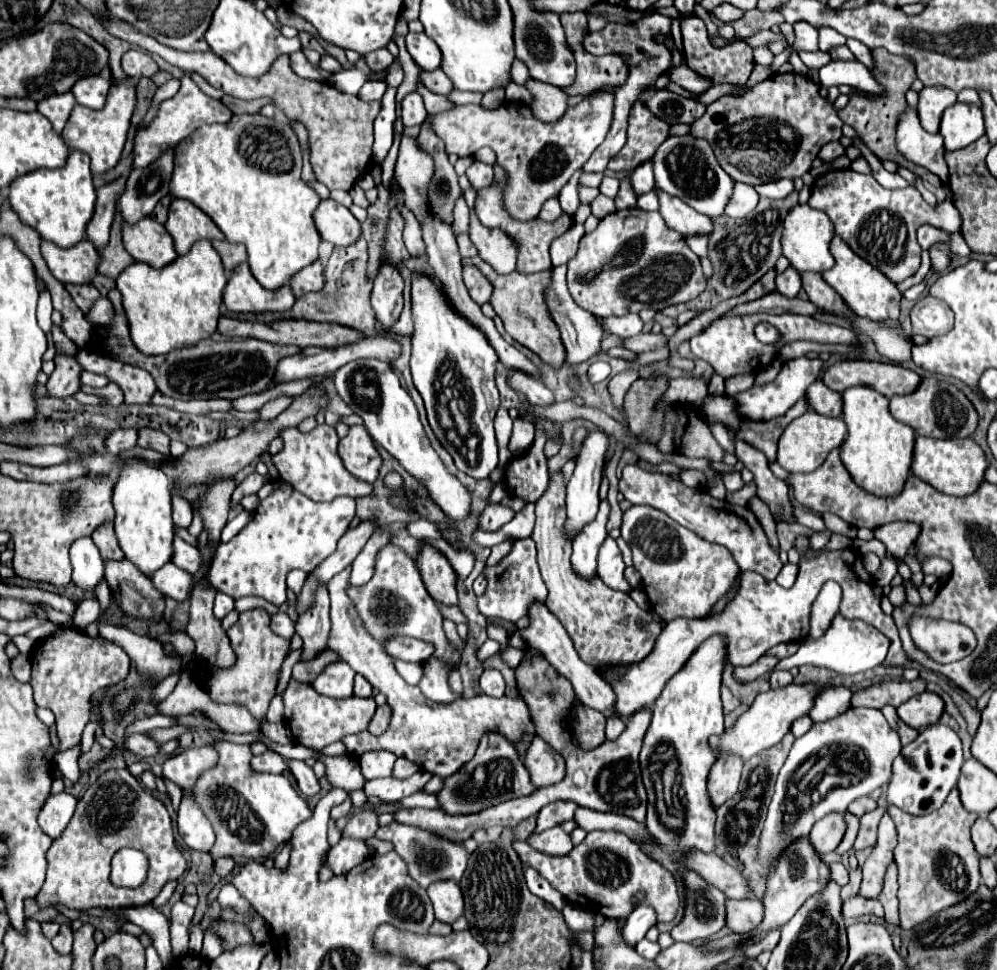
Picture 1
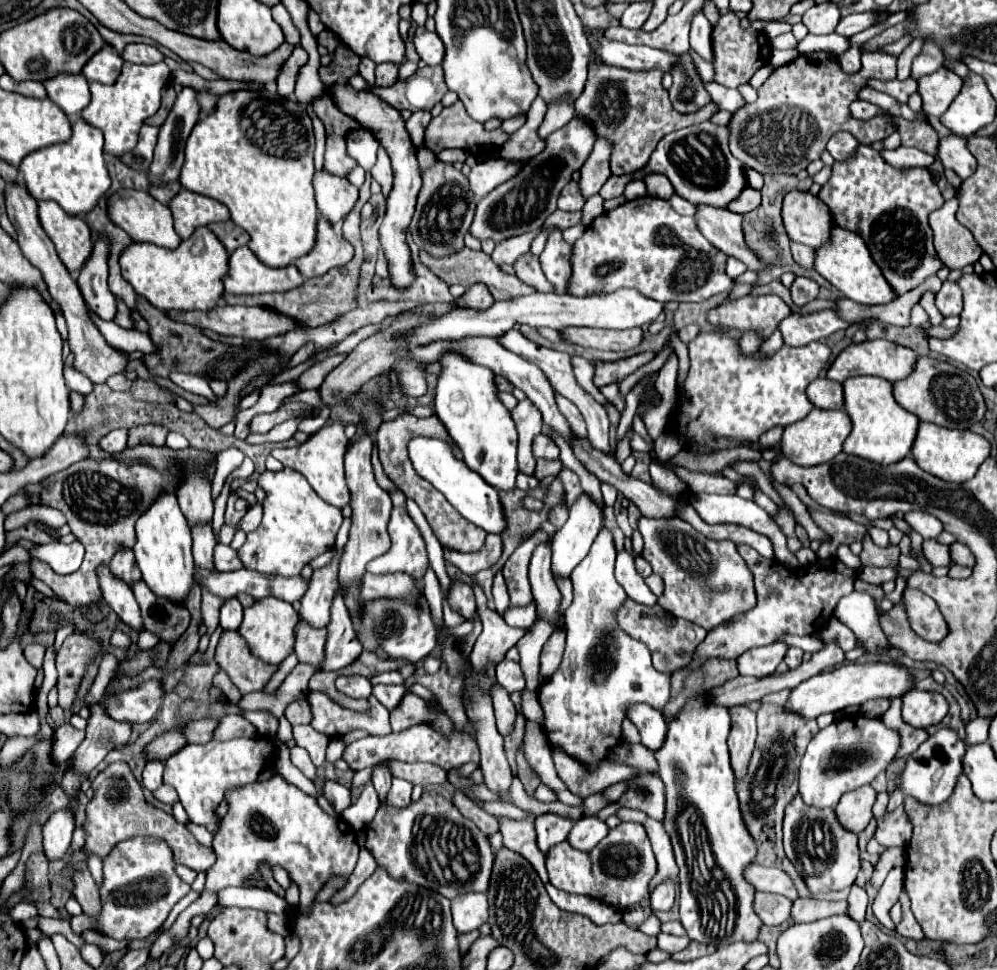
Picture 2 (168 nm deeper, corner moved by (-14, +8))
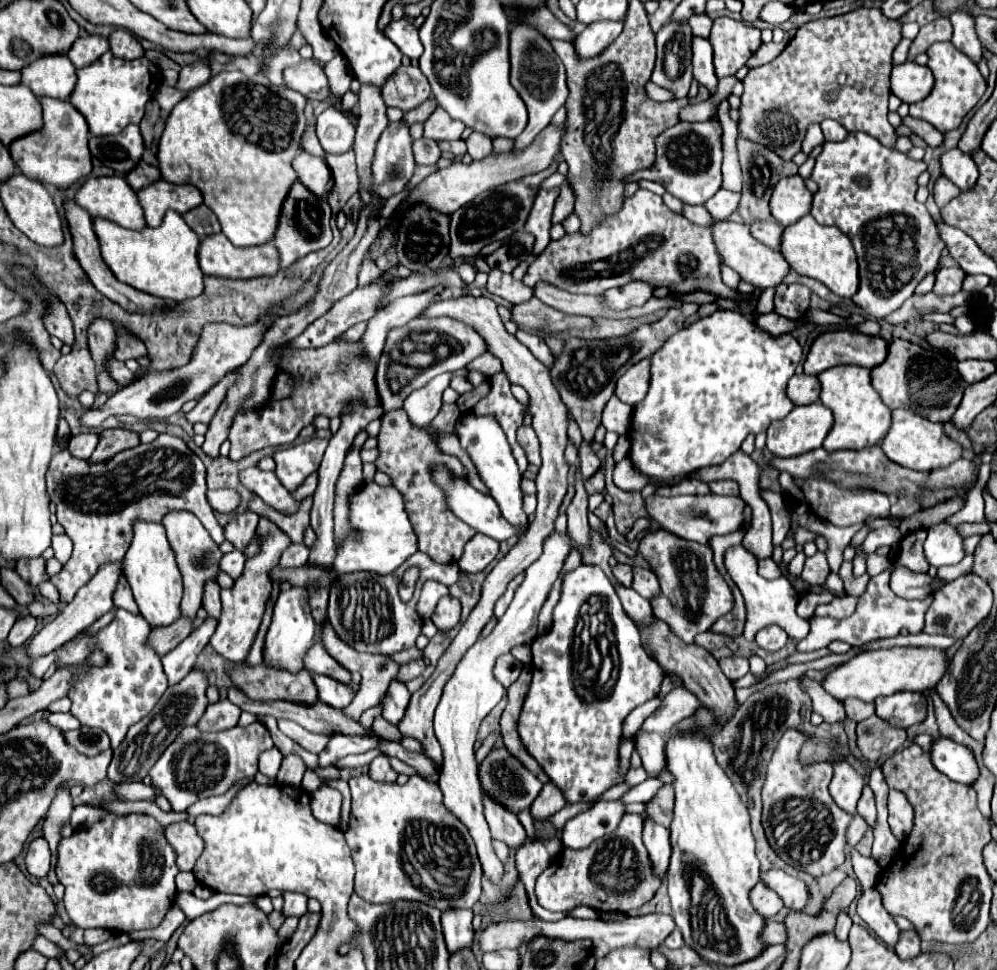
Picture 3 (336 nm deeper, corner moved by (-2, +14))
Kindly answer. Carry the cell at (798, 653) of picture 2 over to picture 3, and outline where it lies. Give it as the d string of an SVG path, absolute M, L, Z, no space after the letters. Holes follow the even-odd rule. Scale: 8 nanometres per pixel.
M767 626L767 628L761 628L761 630L757 632L755 640L757 640L757 644L759 644L761 648L775 652L775 650L779 650L779 648L785 646L787 634L785 634L783 628L779 628L779 626Z

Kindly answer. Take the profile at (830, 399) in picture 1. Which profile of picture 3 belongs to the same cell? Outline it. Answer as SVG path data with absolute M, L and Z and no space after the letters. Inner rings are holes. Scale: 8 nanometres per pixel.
M799 374L793 376L787 384L787 398L795 404L813 404L819 400L819 392L821 392L821 384L817 380L817 376L807 376L807 374Z

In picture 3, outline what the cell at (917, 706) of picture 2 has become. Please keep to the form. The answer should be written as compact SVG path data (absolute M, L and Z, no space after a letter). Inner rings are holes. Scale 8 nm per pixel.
M897 692L875 700L875 714L895 728L909 728L925 720L927 700L921 692Z

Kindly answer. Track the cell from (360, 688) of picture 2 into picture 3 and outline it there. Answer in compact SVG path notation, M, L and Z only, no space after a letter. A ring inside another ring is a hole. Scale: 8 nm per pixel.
M315 674L313 676L315 684L317 684L317 690L319 690L319 700L331 708L337 708L337 710L343 710L351 704L353 700L353 692L349 686L341 684L341 682L335 682L333 678L329 676L323 676L323 674Z

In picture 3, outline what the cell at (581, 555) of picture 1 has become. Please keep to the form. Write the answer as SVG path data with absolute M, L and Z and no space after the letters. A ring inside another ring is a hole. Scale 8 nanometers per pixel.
M579 566L565 574L561 600L553 612L553 624L543 636L533 640L531 648L533 682L517 722L521 742L563 792L567 804L593 804L611 786L625 782L625 774L619 772L621 724L633 708L659 694L663 682L661 666L645 654L637 626L623 612L615 588L599 566Z

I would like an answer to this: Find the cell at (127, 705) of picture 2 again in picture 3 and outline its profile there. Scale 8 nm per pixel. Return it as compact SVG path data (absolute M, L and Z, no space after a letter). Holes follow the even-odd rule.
M117 608L117 616L109 626L97 630L95 634L87 634L83 630L57 650L57 670L67 666L77 670L67 692L67 698L71 700L71 714L83 726L103 730L111 738L111 748L117 748L123 742L129 726L151 714L153 706L169 688L161 658L151 646L147 646L149 632L151 628L141 616L133 616L131 612ZM95 650L107 656L103 666L89 664L89 656Z

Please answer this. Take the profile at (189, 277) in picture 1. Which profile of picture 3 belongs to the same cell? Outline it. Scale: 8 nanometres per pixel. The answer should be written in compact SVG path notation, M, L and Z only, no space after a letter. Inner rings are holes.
M167 212L159 228L141 228L139 232L117 226L111 220L93 218L93 230L101 244L101 256L107 262L109 270L133 288L147 292L163 300L187 300L203 292L203 272L197 264L199 236L187 228L185 220L177 212Z

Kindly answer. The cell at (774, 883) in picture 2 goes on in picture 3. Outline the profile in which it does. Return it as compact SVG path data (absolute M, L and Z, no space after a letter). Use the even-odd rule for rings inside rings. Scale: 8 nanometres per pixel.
M769 870L767 874L761 876L761 880L781 896L781 900L787 908L793 908L795 912L805 910L811 894L803 880L799 880L791 874L785 874L783 870Z

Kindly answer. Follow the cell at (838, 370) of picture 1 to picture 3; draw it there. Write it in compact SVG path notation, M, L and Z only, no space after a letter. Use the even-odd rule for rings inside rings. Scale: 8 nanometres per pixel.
M829 330L829 332L819 334L813 340L809 354L805 358L805 364L803 364L803 372L817 376L823 370L829 370L839 364L855 364L855 366L863 366L871 370L879 366L885 358L887 358L887 342L881 336L867 336L859 330Z

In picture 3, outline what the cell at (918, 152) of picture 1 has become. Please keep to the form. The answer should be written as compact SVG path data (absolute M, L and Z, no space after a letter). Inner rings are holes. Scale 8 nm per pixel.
M959 148L955 150L949 150L941 156L941 168L943 168L943 174L961 190L961 192L967 192L975 186L975 180L979 178L977 176L977 166L973 162L971 156L965 156Z

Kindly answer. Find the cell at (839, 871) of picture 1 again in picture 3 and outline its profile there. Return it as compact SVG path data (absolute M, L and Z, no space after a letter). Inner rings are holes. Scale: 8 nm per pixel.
M841 912L839 918L837 918L837 926L835 926L835 936L839 936L839 940L847 940L849 936L849 930L851 930L851 918L847 916L847 912Z

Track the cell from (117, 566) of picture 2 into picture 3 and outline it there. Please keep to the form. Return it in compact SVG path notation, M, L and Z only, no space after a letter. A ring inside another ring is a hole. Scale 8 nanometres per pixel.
M121 580L121 582L117 584L117 590L115 590L115 594L113 594L113 602L115 602L117 608L125 608L125 610L131 612L131 614L139 614L137 604L135 604L133 594L131 594L131 588L129 588L129 584L127 584L125 580Z

